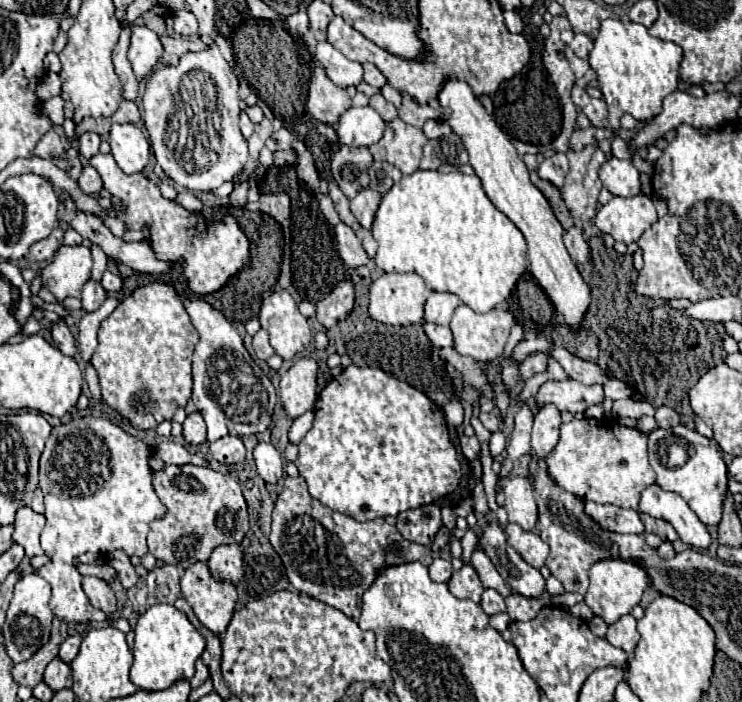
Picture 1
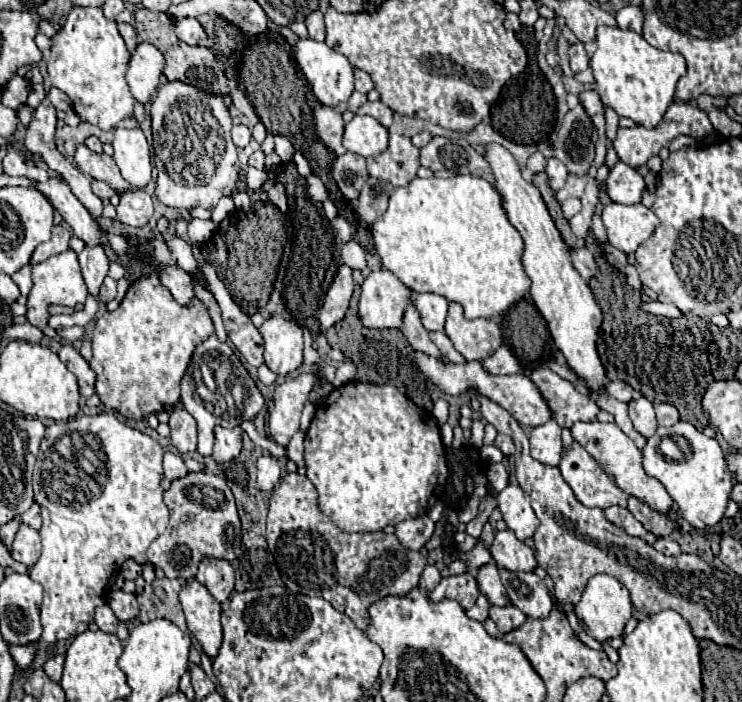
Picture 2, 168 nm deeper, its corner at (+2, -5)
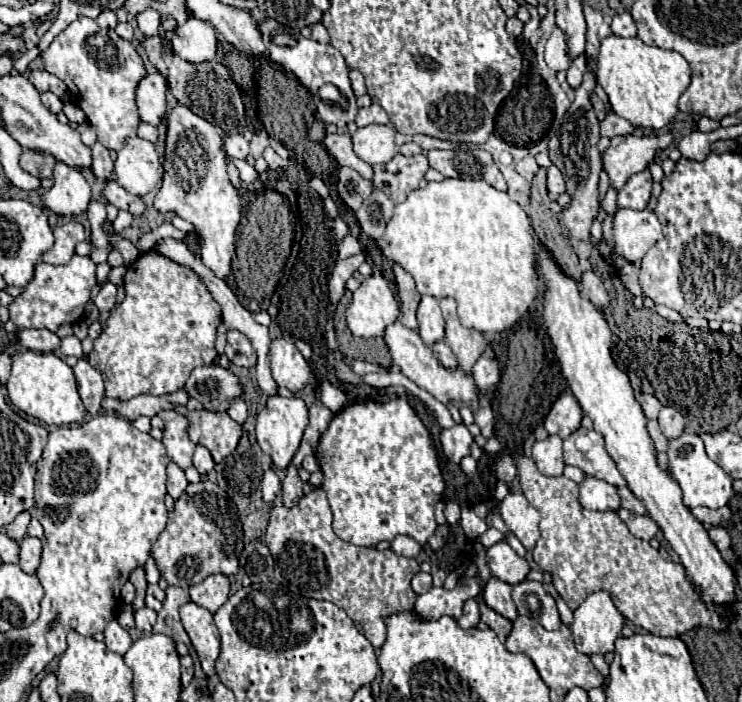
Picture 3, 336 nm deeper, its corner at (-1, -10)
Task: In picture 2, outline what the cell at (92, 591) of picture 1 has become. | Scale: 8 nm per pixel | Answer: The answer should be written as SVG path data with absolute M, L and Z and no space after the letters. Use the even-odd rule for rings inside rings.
M100 605L96 609L94 619L96 619L96 625L100 627L100 631L104 631L104 633L116 633L118 619L116 619L116 615L112 613L112 609L108 605Z

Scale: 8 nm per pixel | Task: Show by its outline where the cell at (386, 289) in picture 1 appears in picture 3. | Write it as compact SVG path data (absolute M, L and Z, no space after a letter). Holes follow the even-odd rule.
M373 274L353 292L347 308L347 326L355 336L375 338L399 318L399 302L381 274Z

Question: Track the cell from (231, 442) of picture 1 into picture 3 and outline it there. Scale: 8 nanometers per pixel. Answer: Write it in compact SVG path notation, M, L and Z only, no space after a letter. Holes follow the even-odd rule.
M177 406L175 410L189 418L191 440L195 444L207 446L215 462L221 462L237 448L241 440L241 426L227 414L215 414L207 410L189 412L185 406Z

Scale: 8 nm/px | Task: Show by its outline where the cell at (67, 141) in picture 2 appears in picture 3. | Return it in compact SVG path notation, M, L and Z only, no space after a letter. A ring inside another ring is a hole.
M23 150L21 168L37 178L51 178L57 158L53 154L41 154L41 150Z

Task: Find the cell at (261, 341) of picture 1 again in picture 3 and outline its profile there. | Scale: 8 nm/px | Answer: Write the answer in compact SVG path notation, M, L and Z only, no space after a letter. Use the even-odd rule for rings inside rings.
M239 330L227 332L225 354L235 366L245 366L245 368L255 366L255 348L251 346L251 342L247 342L245 334L239 334Z

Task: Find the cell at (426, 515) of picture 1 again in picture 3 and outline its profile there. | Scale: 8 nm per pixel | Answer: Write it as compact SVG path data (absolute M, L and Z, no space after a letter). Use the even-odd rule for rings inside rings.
M397 536L393 542L391 542L391 550L399 556L407 556L407 558L415 558L419 552L421 552L423 546L419 546L419 542L415 542L413 538L407 538L407 536Z

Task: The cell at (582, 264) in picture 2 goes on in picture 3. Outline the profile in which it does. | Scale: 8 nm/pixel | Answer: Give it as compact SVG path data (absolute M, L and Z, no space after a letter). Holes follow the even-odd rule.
M587 270L587 272L581 276L581 294L583 294L585 298L589 298L599 310L609 304L609 294L607 294L601 278L595 276L593 270Z

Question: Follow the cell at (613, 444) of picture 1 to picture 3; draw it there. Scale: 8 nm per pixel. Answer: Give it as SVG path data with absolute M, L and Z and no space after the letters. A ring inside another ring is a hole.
M585 474L585 478L579 482L579 502L583 508L599 510L599 512L619 510L621 506L617 488L597 478L591 478L589 474Z

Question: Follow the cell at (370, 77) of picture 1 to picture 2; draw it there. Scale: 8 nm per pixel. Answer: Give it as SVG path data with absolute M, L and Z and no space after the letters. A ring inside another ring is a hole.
M354 69L354 79L356 79L356 91L360 91L360 93L366 95L370 89L374 89L372 79L362 69Z

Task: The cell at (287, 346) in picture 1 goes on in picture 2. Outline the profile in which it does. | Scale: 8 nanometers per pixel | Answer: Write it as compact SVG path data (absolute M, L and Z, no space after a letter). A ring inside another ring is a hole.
M268 317L260 333L266 343L264 361L270 371L284 377L302 365L302 329L294 321Z

